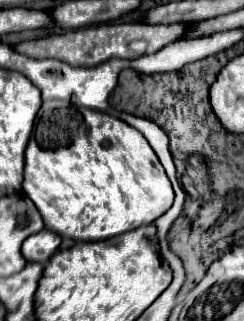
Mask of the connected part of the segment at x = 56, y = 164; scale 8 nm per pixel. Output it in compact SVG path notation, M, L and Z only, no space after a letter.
M62 100L42 102L38 110L36 126L26 148L22 190L34 202L50 232L74 240L106 240L142 224L152 224L174 200L172 184L142 134L118 118L90 108L76 108Z

